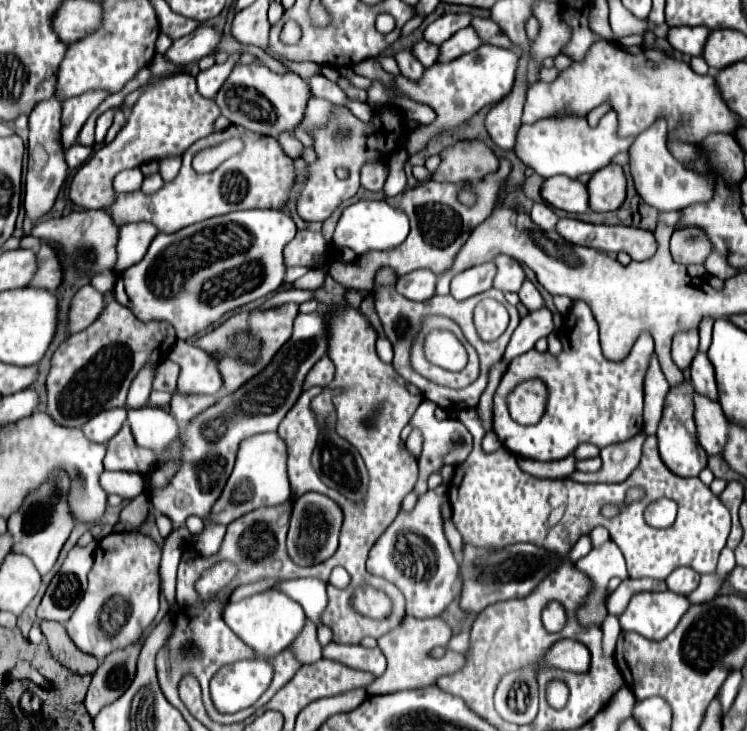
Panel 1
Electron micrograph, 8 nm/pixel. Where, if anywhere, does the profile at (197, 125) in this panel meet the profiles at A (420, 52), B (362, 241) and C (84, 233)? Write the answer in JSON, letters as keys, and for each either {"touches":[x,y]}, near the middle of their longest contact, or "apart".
{"A":"apart","B":"apart","C":{"touches":[92,208]}}

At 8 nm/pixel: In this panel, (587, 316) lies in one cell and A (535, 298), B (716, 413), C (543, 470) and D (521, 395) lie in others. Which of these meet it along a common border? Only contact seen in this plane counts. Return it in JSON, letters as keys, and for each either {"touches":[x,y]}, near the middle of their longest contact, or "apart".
{"A":"apart","B":"apart","C":{"touches":[543,461]},"D":{"touches":[545,405]}}

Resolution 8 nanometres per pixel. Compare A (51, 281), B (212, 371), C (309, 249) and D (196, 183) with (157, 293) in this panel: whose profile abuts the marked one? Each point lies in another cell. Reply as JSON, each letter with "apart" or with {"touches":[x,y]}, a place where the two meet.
{"A":"apart","B":{"touches":[184,339]},"C":{"touches":[284,248]},"D":{"touches":[220,214]}}

